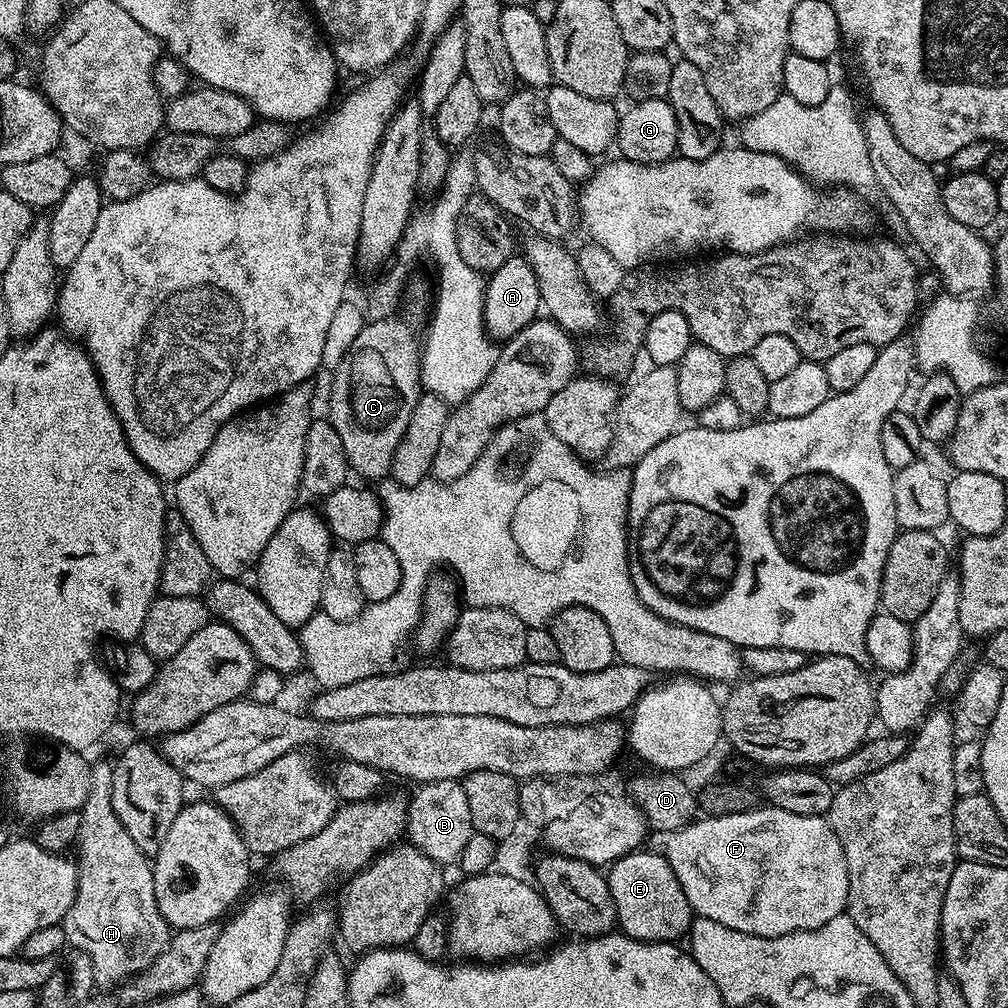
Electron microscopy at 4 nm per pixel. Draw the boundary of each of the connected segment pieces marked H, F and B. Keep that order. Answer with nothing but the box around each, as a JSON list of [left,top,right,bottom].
[[62,761,170,988],[644,804,849,937],[407,780,474,866]]

